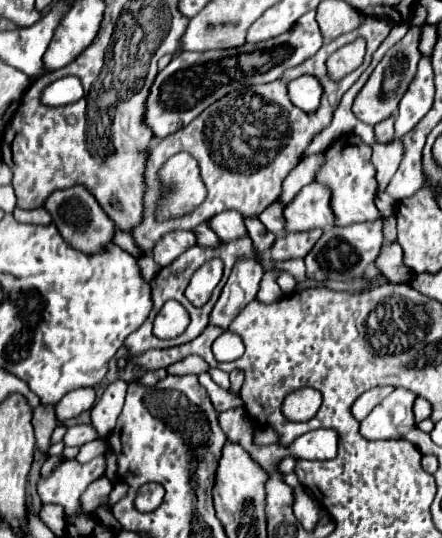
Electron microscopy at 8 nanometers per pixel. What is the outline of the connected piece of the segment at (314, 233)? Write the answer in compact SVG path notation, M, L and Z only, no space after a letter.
M312 229L312 231L304 231L304 233L286 233L280 235L270 251L272 261L288 261L288 259L296 259L296 257L304 257L314 243L320 239L324 231L322 229Z

